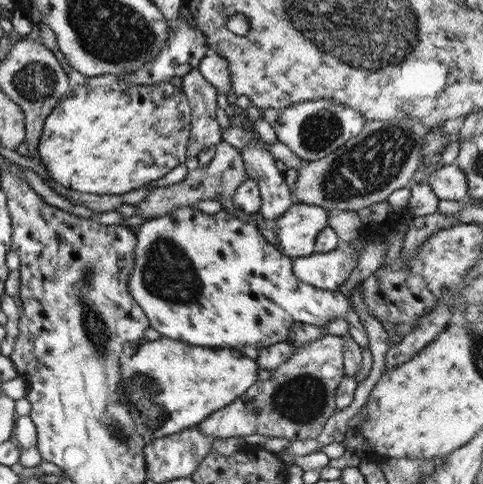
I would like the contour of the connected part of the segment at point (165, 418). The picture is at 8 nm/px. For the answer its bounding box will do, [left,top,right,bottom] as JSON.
[115,338,263,441]

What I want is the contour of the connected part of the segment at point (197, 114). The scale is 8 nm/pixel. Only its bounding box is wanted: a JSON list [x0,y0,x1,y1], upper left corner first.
[180,67,222,158]

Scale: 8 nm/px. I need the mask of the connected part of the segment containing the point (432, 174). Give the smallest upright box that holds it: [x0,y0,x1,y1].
[425,163,467,200]

